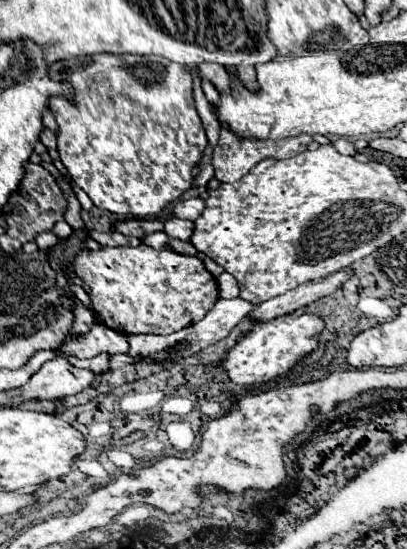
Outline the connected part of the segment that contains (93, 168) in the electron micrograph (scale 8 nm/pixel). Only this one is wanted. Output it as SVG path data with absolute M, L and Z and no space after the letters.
M83 55L77 59L67 59L67 61L55 61L47 67L47 73L53 81L67 81L73 87L75 93L75 101L65 99L65 97L53 97L49 99L49 109L55 115L55 121L59 125L57 129L57 151L61 157L61 163L65 165L65 169L69 171L69 175L73 177L73 181L91 197L91 201L95 203L95 207L103 209L103 211L111 211L111 213L119 213L119 215L135 215L135 217L145 217L145 215L155 215L161 209L165 209L167 205L171 205L173 201L181 199L181 195L191 189L193 185L193 167L199 165L203 149L207 145L207 137L205 137L205 129L201 125L201 119L195 111L195 103L193 103L193 89L191 89L191 75L187 67L181 67L179 63L173 63L169 59L161 59L157 55Z

